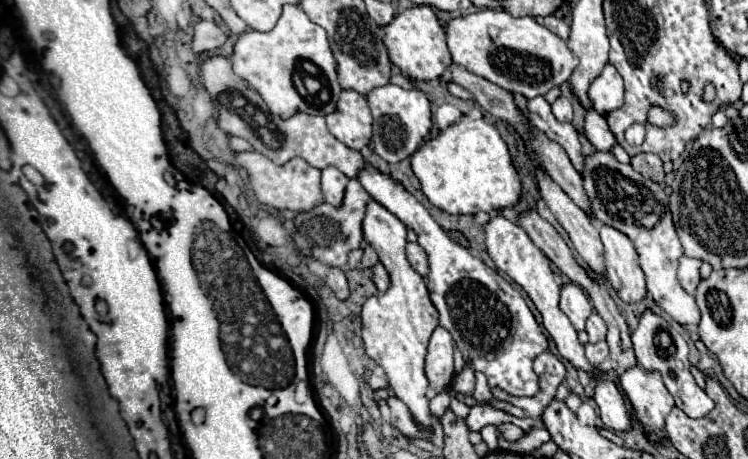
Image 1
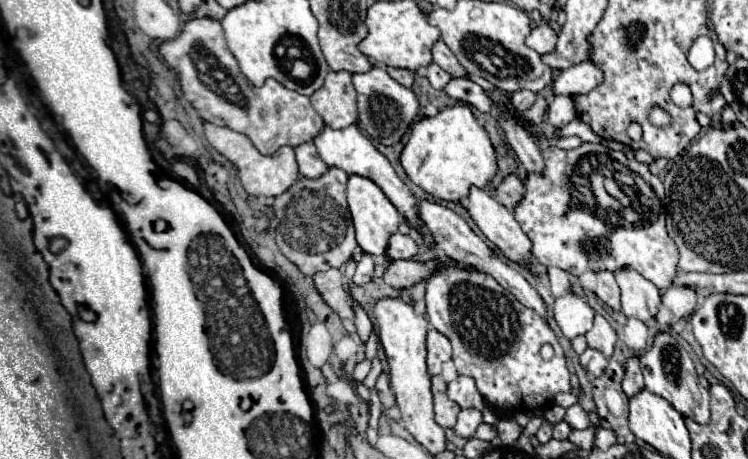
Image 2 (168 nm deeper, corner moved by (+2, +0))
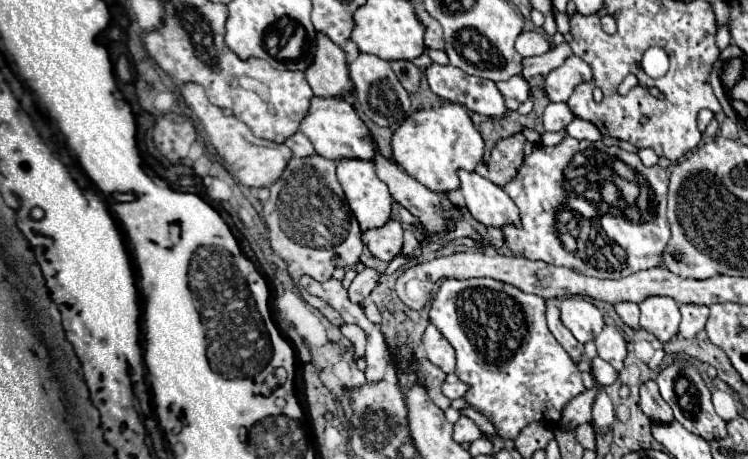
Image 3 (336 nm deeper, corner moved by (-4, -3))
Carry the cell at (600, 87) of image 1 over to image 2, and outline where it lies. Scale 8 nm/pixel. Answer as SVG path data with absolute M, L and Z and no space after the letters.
M593 62L577 64L575 68L561 70L557 80L553 82L555 94L589 94L599 84L603 84L603 70L597 68Z

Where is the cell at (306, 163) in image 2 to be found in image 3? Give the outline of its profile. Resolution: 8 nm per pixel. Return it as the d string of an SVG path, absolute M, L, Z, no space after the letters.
M297 131L297 133L293 133L291 137L287 137L285 139L285 145L293 151L293 155L297 155L297 157L305 157L305 155L313 155L315 151L313 151L313 145L309 143L309 139L301 133L301 131Z

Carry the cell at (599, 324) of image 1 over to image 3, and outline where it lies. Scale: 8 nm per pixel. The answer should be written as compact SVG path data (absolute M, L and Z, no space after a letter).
M613 325L603 327L601 335L595 339L595 345L597 345L601 359L611 363L617 371L623 369L623 361L627 357L627 347L625 347L623 335Z

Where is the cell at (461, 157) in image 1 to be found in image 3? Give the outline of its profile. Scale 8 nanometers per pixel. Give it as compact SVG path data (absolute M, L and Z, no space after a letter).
M443 103L435 109L419 109L403 119L397 131L391 135L393 157L413 179L435 193L449 193L459 187L457 167L475 171L483 159L483 139L469 119L465 107L459 103Z

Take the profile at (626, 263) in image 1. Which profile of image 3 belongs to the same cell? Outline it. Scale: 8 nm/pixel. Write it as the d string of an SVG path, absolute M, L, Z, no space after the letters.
M649 297L641 307L641 327L653 333L661 343L671 341L679 333L681 313L673 299L669 297Z

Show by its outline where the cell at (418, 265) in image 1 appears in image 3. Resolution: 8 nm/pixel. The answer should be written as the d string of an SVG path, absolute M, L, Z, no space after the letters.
M393 217L383 223L381 227L373 227L361 233L363 243L369 247L369 251L383 259L383 261L391 261L393 257L399 255L401 245L403 245L403 227L399 221L395 221Z

